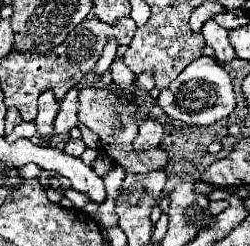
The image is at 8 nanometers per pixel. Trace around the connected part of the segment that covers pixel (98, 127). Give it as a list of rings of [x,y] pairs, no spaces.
[[[104,85],[104,87],[84,87],[80,91],[80,109],[78,119],[82,125],[92,129],[100,137],[100,149],[104,155],[114,163],[126,169],[126,173],[148,173],[154,169],[164,169],[168,165],[168,151],[162,147],[152,151],[136,153],[132,149],[132,141],[138,135],[140,123],[148,117],[148,109],[140,107],[136,103],[130,103],[124,99],[124,95],[116,89],[116,85]]]

